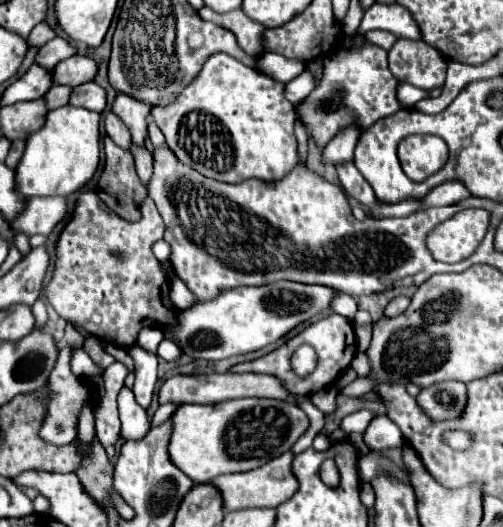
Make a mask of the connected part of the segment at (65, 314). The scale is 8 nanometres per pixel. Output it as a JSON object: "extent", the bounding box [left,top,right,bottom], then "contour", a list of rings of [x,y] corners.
{"extent":[45,192,179,348],"contour":[[[83,192],[77,200],[71,222],[59,236],[53,280],[45,288],[47,302],[55,308],[55,312],[61,318],[77,322],[79,326],[87,328],[93,336],[109,344],[117,344],[119,348],[131,348],[143,326],[155,326],[161,330],[173,328],[179,312],[169,298],[169,278],[161,270],[161,264],[151,250],[151,246],[163,238],[165,232],[163,218],[155,202],[151,202],[151,198],[143,202],[141,214],[143,216],[139,222],[127,222],[115,216],[111,210],[107,210],[107,206],[103,206],[103,202],[95,192]]]}

